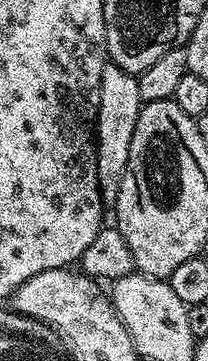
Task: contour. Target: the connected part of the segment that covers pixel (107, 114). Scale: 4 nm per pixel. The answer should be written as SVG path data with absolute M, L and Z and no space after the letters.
M105 63L100 83L100 105L96 115L96 173L100 183L100 197L105 205L115 205L118 198L122 174L130 158L130 138L134 138L134 126L138 126L141 107L136 76L122 70L117 64Z

